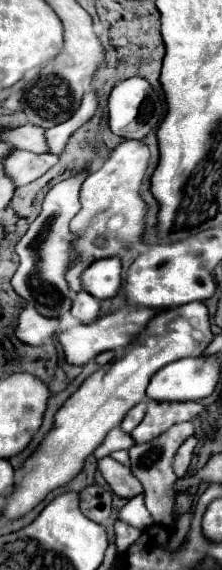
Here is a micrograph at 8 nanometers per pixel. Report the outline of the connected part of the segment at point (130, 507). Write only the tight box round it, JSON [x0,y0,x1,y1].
[119,495,153,527]

